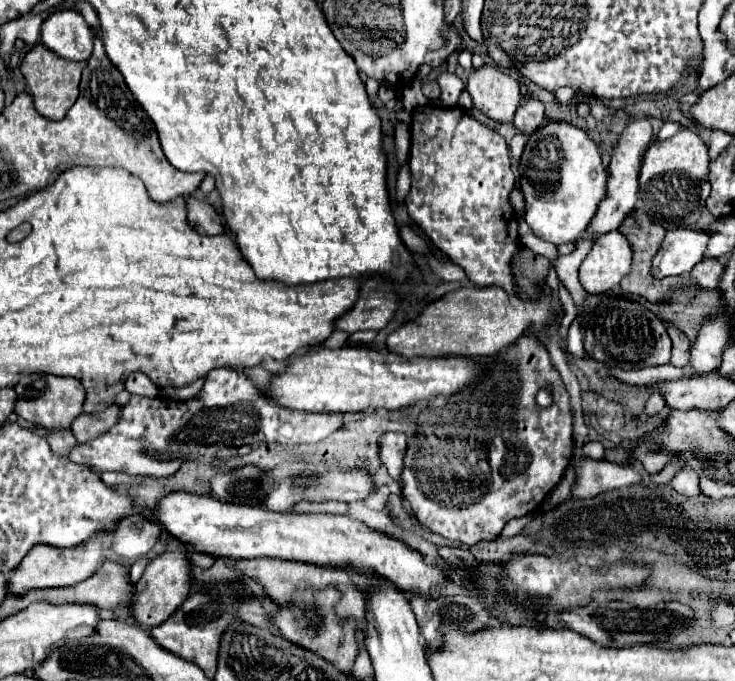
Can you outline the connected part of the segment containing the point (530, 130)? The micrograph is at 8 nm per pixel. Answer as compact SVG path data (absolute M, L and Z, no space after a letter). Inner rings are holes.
M526 98L520 108L516 110L514 116L514 126L522 132L522 134L534 134L536 128L544 126L546 116L544 116L544 104L536 98Z

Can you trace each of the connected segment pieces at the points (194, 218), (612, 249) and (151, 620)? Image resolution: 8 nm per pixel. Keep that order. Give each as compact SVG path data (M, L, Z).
M188 196L188 220L200 234L224 234L226 226L216 208L204 200Z
M618 232L600 236L580 266L580 284L588 294L604 294L620 284L632 264L632 248Z
M180 546L176 552L164 552L156 556L148 568L144 570L142 578L138 580L134 588L134 598L132 598L132 616L140 626L154 628L160 622L168 620L168 616L188 598L190 594L190 562L186 556L184 546Z

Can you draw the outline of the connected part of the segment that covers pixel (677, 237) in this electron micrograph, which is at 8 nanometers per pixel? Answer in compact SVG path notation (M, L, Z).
M688 228L668 230L660 250L652 260L652 276L666 278L690 272L702 260L708 238L710 236L700 230Z

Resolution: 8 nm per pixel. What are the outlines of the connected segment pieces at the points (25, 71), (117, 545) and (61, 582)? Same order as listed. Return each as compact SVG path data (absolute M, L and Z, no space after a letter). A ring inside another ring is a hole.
M36 44L20 62L20 72L26 78L28 90L34 98L34 108L50 120L62 120L78 98L78 84L84 66L86 62L68 62L58 54L52 54L52 50L44 44Z
M142 516L124 518L114 534L114 552L124 560L146 556L160 538L160 526Z
M114 530L96 534L86 544L76 546L76 548L54 548L54 546L46 546L46 544L34 546L24 556L20 566L6 580L8 592L14 596L24 596L24 594L28 594L28 590L64 588L64 586L74 586L74 584L90 578L102 564L102 538L106 538L110 534L114 534Z

